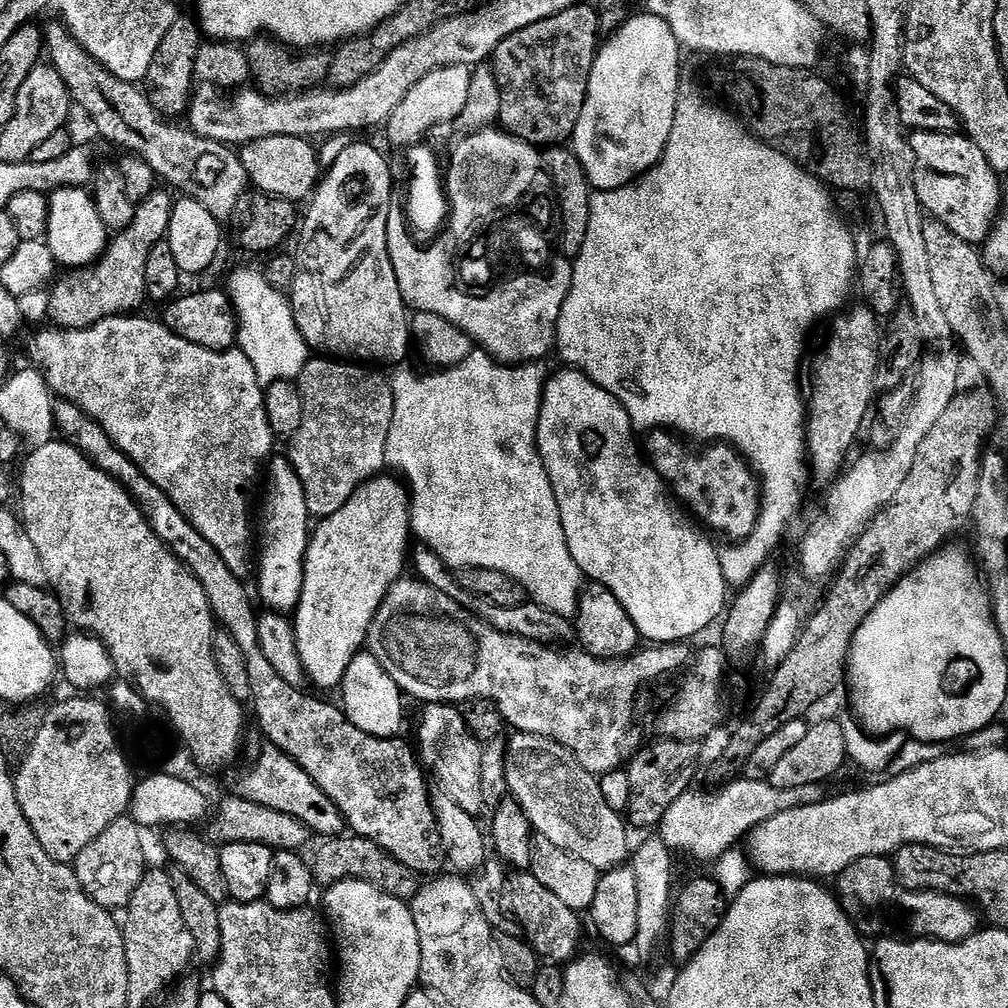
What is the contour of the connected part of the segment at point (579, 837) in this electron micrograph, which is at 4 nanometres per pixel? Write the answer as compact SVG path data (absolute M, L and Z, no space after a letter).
M516 732L513 737L507 741L505 777L511 799L522 806L533 829L554 846L582 858L582 862L590 862L598 870L621 867L630 856L630 828L625 817L610 810L610 802L602 798L598 777L586 771L568 748L550 738L529 732Z

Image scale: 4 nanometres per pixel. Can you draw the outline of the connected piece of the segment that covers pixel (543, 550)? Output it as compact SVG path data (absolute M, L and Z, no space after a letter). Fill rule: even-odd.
M483 350L473 351L466 362L454 368L433 371L433 376L416 377L408 366L400 366L391 373L392 397L396 399L396 408L392 412L392 425L388 431L388 441L384 447L384 459L387 467L393 473L399 474L406 481L410 489L410 528L413 533L421 536L423 543L444 559L445 564L457 566L467 570L470 568L493 568L515 580L525 593L535 603L544 608L559 609L564 596L572 591L577 591L576 583L582 580L580 567L568 549L564 527L560 521L560 507L552 489L548 471L545 469L544 460L540 456L539 445L536 443L537 426L540 420L540 408L544 395L544 385L548 381L548 373L540 362L527 364L505 365L499 364L493 357Z

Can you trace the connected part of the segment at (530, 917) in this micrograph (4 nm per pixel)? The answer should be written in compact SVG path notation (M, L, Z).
M520 870L511 877L510 895L516 911L516 920L537 956L548 962L568 962L577 955L581 917L570 906L566 906L566 902L562 902L558 894L546 890L546 886L542 886L542 882L538 882L538 878L532 875L531 871Z

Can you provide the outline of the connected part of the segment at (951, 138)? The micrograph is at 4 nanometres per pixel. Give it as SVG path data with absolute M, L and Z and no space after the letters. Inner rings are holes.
M912 132L910 136L912 150L916 155L916 189L920 205L931 219L942 222L958 238L967 244L983 245L992 232L992 225L1000 215L1001 177L992 169L986 154L964 134L951 132Z

